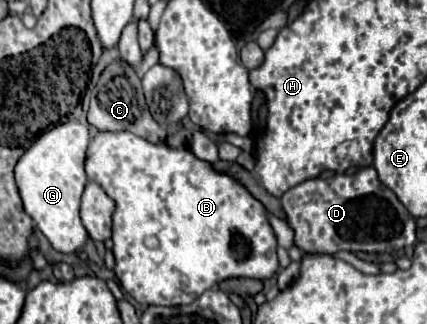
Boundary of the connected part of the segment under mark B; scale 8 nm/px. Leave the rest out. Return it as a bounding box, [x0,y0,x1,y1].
[86,132,278,306]

